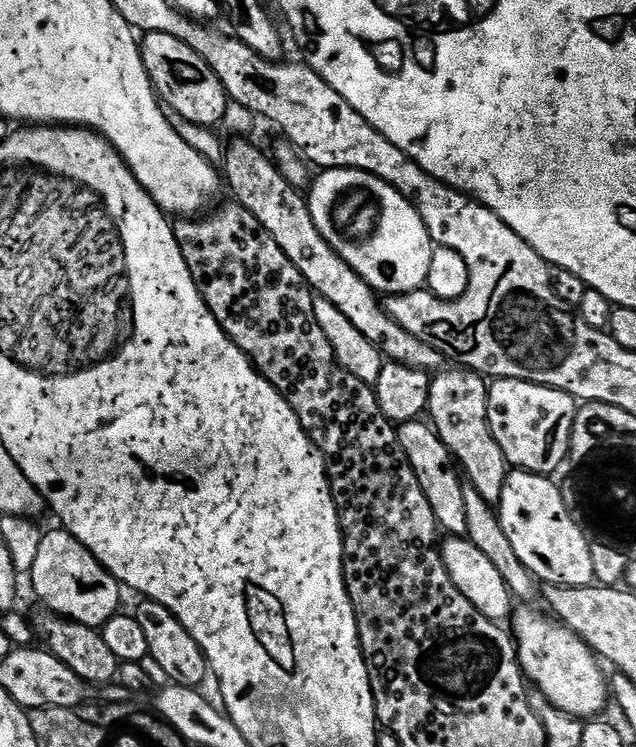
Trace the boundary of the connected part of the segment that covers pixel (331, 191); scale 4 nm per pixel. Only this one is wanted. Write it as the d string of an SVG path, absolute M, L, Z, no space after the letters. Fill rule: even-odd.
M325 168L319 175L311 181L306 196L318 234L378 294L388 292L389 297L394 297L417 291L422 284L422 273L431 262L433 242L410 201L394 186L369 172ZM380 212L385 212L392 224L384 225Z

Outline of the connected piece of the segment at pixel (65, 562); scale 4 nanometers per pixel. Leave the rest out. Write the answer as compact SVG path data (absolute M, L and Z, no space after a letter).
M45 531L40 538L38 558L30 573L32 588L47 611L64 616L97 630L103 629L111 616L117 615L122 585L115 580L69 532Z

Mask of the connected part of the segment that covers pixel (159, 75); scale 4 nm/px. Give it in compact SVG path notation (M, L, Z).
M149 32L142 40L142 55L157 97L169 109L172 107L181 121L211 130L223 121L230 103L228 91L222 86L218 74L214 74L204 59L186 46L186 42L178 42L178 38L170 34Z

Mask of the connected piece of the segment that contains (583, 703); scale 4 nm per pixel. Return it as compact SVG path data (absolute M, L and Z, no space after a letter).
M532 606L515 609L510 620L510 632L515 639L523 675L554 707L577 718L596 718L603 713L600 711L608 702L610 704L610 684L600 669L601 661L582 637L551 615L543 616L542 613L535 612Z

